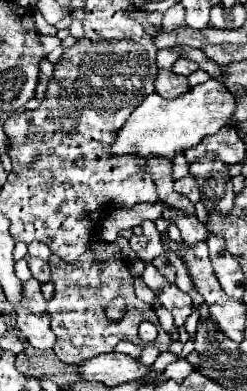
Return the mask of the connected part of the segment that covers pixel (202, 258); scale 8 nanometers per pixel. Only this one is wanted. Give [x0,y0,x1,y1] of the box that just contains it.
[166,242,216,292]

